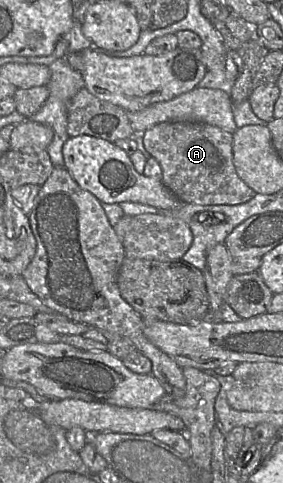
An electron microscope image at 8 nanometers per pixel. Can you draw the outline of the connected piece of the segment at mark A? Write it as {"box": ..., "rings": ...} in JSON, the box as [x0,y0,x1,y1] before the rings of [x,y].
{"box":[143,122,257,205],"rings":[[[162,122],[143,135],[147,152],[162,168],[162,182],[180,200],[196,205],[239,205],[257,193],[237,174],[233,163],[233,134],[197,122]]]}

